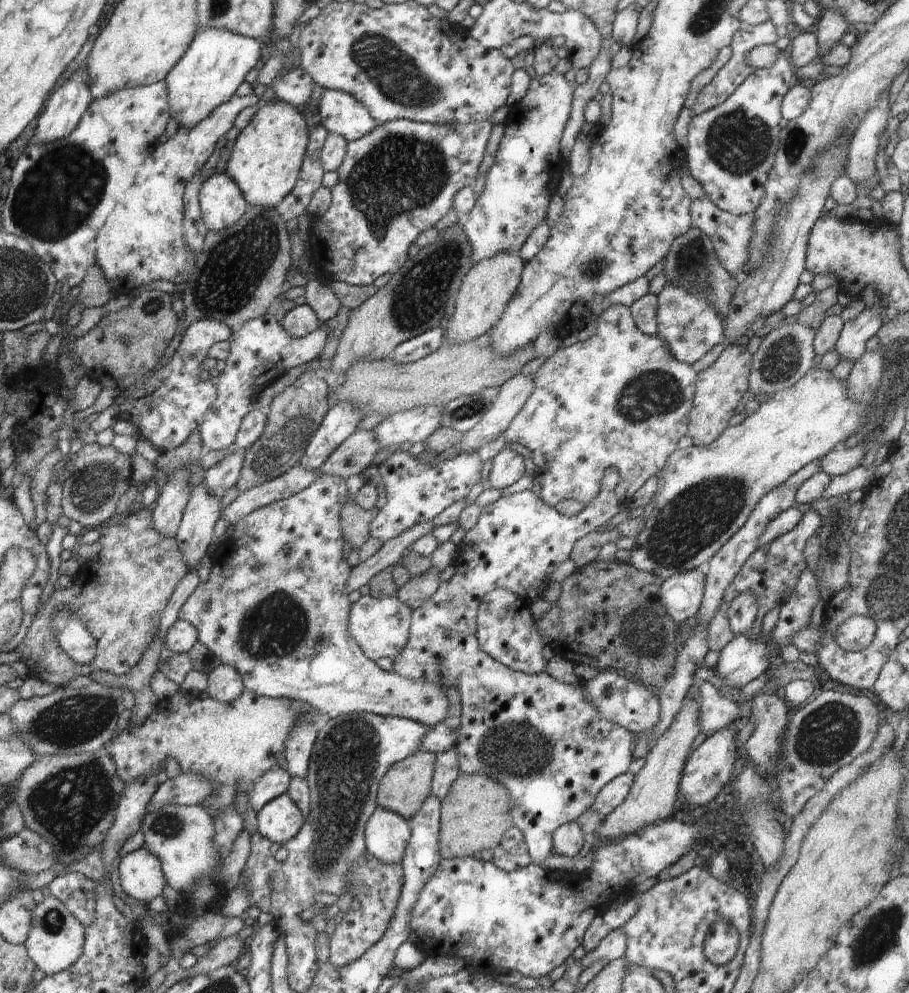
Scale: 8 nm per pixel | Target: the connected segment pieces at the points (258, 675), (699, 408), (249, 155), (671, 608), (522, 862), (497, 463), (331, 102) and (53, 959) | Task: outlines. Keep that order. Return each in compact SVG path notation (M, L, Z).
M324 475L316 479L307 489L295 494L294 496L274 501L262 508L253 510L250 514L243 516L236 524L234 532L230 538L226 538L224 543L224 556L218 562L222 566L222 572L210 572L206 582L200 581L198 586L187 598L178 613L181 621L192 624L198 631L197 641L203 644L214 653L214 656L220 660L222 665L228 665L235 668L242 677L243 685L249 691L257 695L264 695L272 698L286 697L289 699L298 699L308 706L320 711L323 714L324 721L350 714L353 712L378 713L391 717L406 717L421 722L428 727L442 723L446 718L446 712L450 708L450 702L446 697L447 687L439 685L434 681L425 681L403 677L402 675L386 672L380 669L373 660L370 660L355 642L348 630L350 601L346 588L347 578L351 568L342 558L342 544L344 539L340 524L340 509L348 500L348 487L346 479Z
M732 344L720 353L718 360L710 368L697 374L687 430L687 435L692 438L694 445L712 444L723 434L723 430L729 427L728 420L734 415L734 409L738 406L742 395L748 391L752 359L753 355L748 352L746 347Z
M278 101L261 107L241 131L224 172L238 185L248 206L275 208L298 179L309 143L308 124L298 108Z
M698 568L675 574L660 585L660 604L678 626L700 610L705 572L705 568Z
M510 827L500 844L490 851L494 866L507 873L532 864L523 834L516 827Z
M508 444L492 460L489 484L494 488L506 488L524 476L524 457Z
M324 90L322 98L316 101L316 110L320 116L320 124L327 131L343 136L347 141L355 141L372 132L380 123L374 120L368 109L347 92Z
M46 893L44 901L37 904L34 912L32 912L31 925L32 928L24 946L27 948L29 958L48 977L66 971L80 958L85 943L85 928L60 900Z

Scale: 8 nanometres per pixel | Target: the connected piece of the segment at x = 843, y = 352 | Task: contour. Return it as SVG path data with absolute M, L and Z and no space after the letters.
M876 306L861 312L854 320L843 324L836 346L833 350L838 354L839 360L856 362L865 352L866 343L882 326L879 310Z

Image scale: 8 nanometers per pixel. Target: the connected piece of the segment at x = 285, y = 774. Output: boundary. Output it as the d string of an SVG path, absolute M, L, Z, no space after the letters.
M274 766L262 778L258 779L248 792L248 807L260 812L265 804L283 795L289 787L291 776L288 771Z

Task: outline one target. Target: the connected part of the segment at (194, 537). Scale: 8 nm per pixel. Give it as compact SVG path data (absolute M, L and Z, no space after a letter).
M203 482L190 491L175 539L184 564L192 570L208 554L214 524L221 517L221 499L212 497Z

